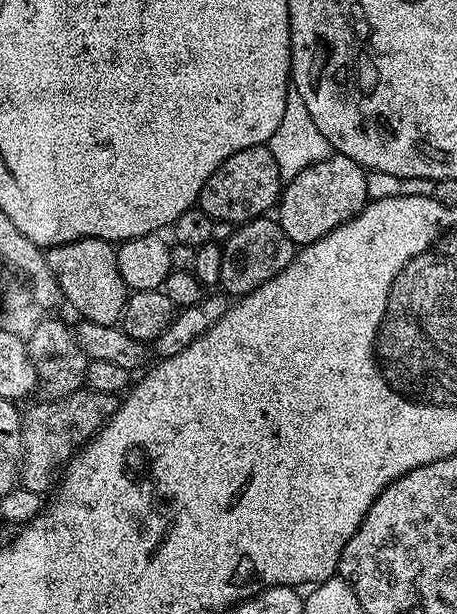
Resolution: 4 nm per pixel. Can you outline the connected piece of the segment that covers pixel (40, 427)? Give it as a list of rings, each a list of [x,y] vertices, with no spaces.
[[[86,386],[79,389],[78,392],[69,394],[60,400],[40,399],[40,404],[32,406],[28,412],[22,413],[23,417],[23,462],[21,465],[21,484],[22,487],[33,490],[40,494],[47,494],[52,491],[61,469],[67,461],[83,447],[87,441],[92,440],[104,424],[111,419],[117,407],[115,396],[94,392],[92,388]]]

